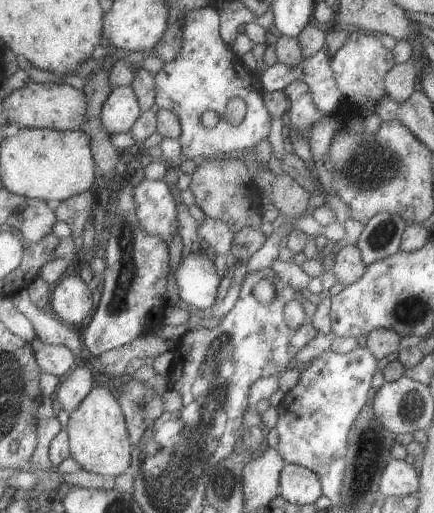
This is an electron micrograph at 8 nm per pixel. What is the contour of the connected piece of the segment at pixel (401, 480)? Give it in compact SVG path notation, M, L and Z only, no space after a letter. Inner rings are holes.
M392 459L383 470L381 493L387 497L406 497L418 490L418 474L404 459Z

